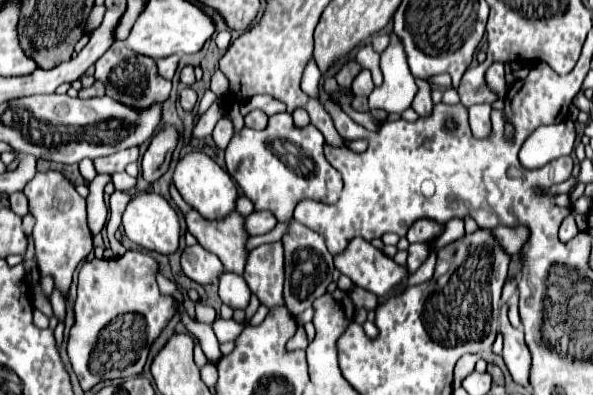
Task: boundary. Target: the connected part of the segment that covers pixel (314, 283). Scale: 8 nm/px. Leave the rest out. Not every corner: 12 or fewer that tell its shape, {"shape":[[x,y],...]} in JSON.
{"shape":[[288,224],[284,306],[302,314],[326,294],[334,264],[324,238]]}

